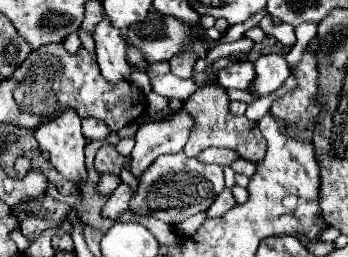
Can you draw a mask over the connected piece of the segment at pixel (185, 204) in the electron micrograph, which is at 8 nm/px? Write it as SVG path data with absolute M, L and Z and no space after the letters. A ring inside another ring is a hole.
M183 152L179 154L165 154L155 160L153 166L149 166L149 172L139 178L139 190L137 196L131 198L129 208L135 214L143 216L155 216L163 220L169 226L175 226L203 210L207 210L213 200L223 190L223 168L201 164L193 158L187 158Z

